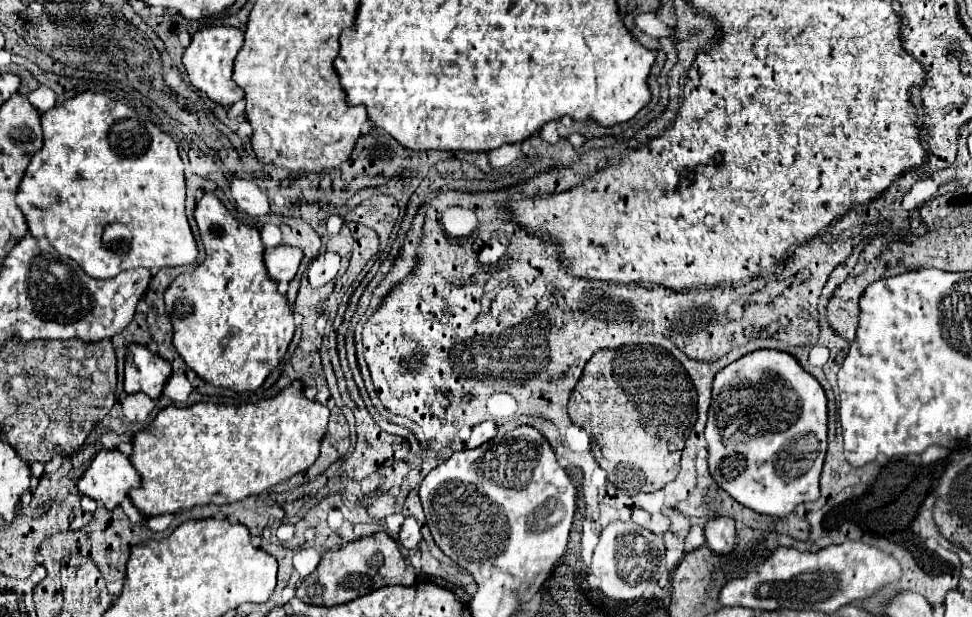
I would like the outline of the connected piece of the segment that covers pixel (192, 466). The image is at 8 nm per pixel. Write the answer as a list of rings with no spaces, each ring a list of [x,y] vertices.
[[[298,381],[286,387],[284,391],[280,391],[278,395],[250,405],[236,405],[236,407],[214,405],[214,403],[194,403],[190,407],[168,405],[156,415],[156,419],[150,425],[146,425],[134,435],[130,459],[116,449],[96,453],[92,463],[76,483],[76,487],[82,495],[88,495],[90,499],[102,503],[106,509],[118,507],[128,493],[134,507],[144,517],[188,511],[194,505],[204,505],[204,503],[216,503],[216,505],[234,503],[308,469],[318,459],[320,441],[328,425],[328,415],[330,415],[328,407],[316,401],[308,401],[302,395],[302,387]]]

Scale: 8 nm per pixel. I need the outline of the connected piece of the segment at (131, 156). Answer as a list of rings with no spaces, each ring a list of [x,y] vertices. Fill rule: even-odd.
[[[94,91],[78,93],[76,97],[64,101],[62,105],[42,113],[40,123],[42,123],[42,131],[44,131],[44,145],[42,145],[40,153],[34,153],[34,157],[32,157],[32,161],[30,161],[22,181],[20,181],[20,189],[18,189],[18,195],[16,195],[16,203],[18,203],[20,211],[26,217],[28,231],[30,231],[32,237],[46,237],[60,255],[70,257],[72,261],[76,261],[84,269],[84,273],[88,273],[94,279],[112,279],[120,271],[136,269],[136,267],[144,267],[144,269],[150,269],[152,273],[156,273],[162,267],[190,265],[190,263],[196,261],[198,247],[194,243],[194,237],[192,237],[192,231],[190,231],[190,225],[188,225],[186,213],[184,213],[184,167],[182,167],[182,159],[178,155],[178,147],[176,147],[174,139],[168,133],[160,131],[150,121],[140,121],[136,117],[136,111],[130,109],[128,105],[124,105],[120,101],[112,101],[110,97],[94,93]],[[110,223],[124,223],[130,229],[128,245],[104,245],[102,243],[102,231]]]

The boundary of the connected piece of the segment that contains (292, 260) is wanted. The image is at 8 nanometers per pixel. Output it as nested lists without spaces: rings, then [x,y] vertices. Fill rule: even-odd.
[[[278,245],[274,249],[266,249],[266,253],[264,253],[264,263],[266,263],[268,275],[276,283],[292,281],[292,277],[298,271],[300,259],[302,259],[302,249],[288,247],[288,245]]]

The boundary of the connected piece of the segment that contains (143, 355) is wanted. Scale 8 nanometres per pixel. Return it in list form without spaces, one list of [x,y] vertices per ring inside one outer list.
[[[132,343],[128,347],[124,365],[126,393],[146,393],[150,399],[158,399],[170,373],[170,363],[164,361],[160,355],[150,353],[144,345]]]

